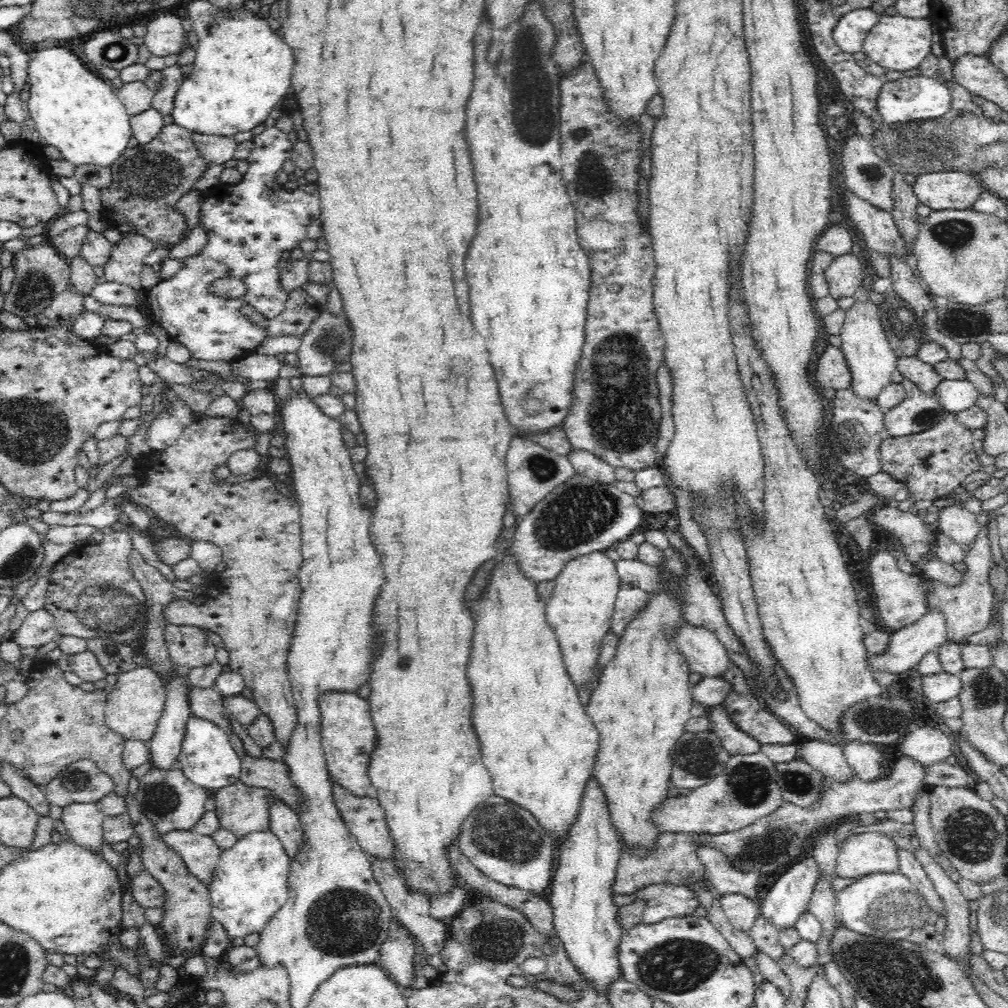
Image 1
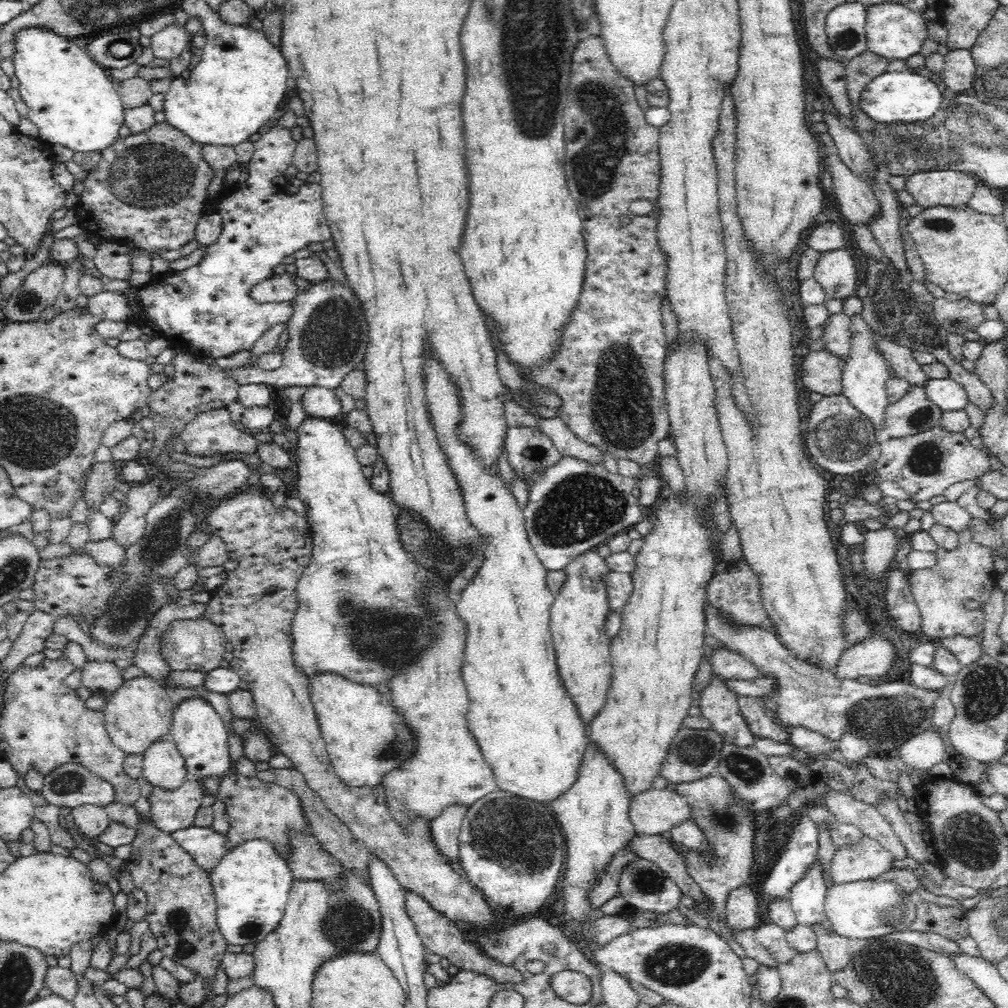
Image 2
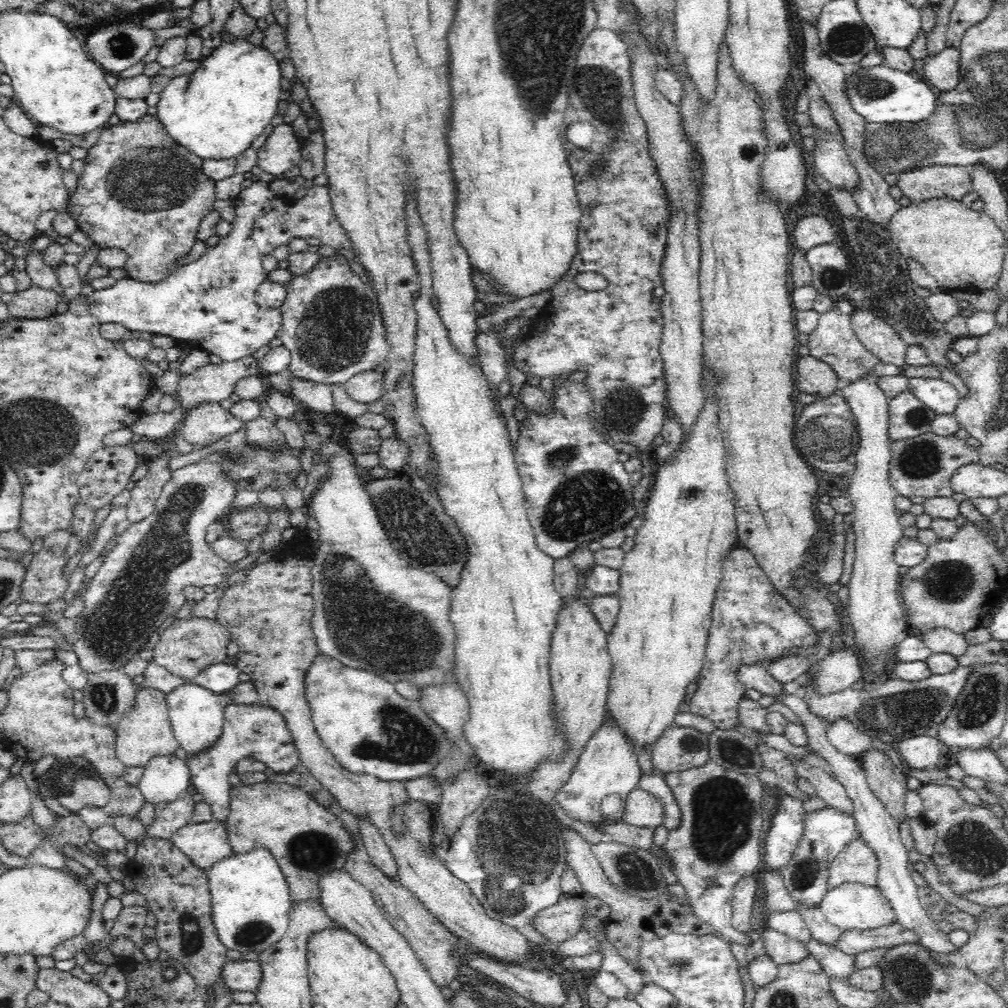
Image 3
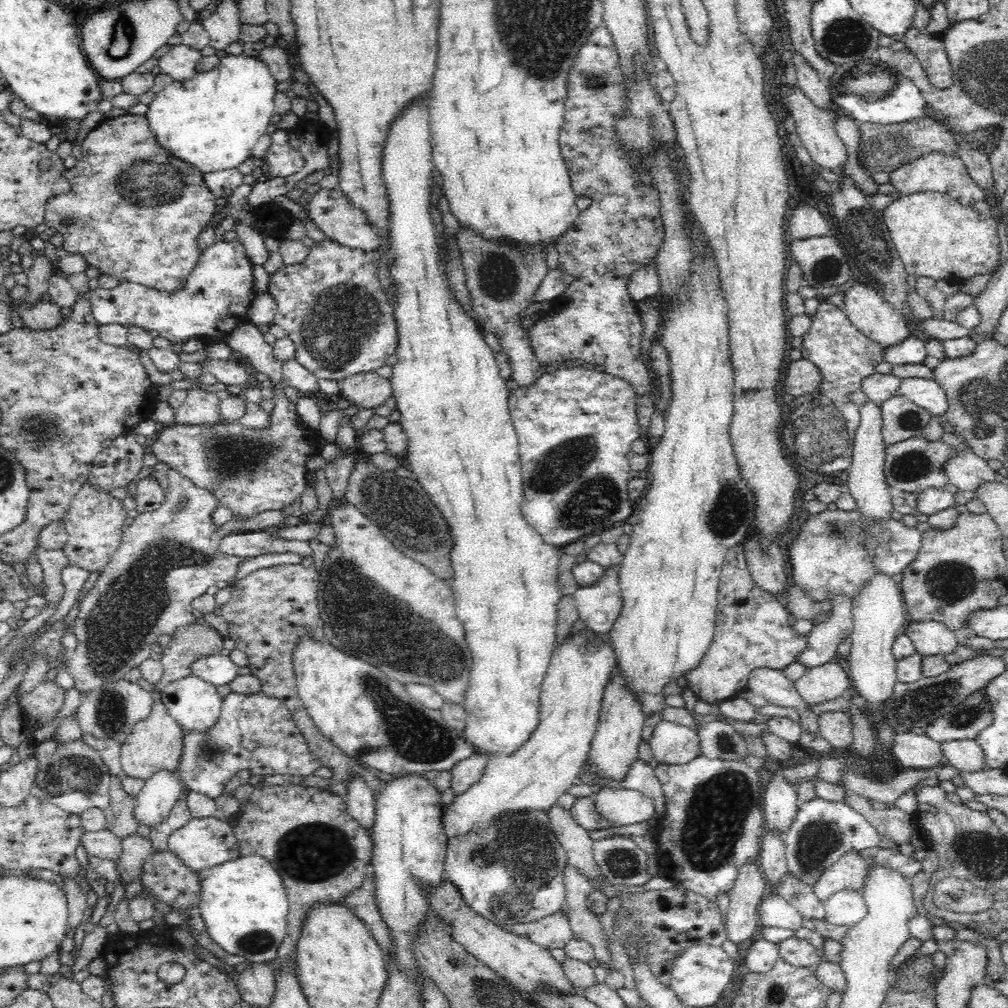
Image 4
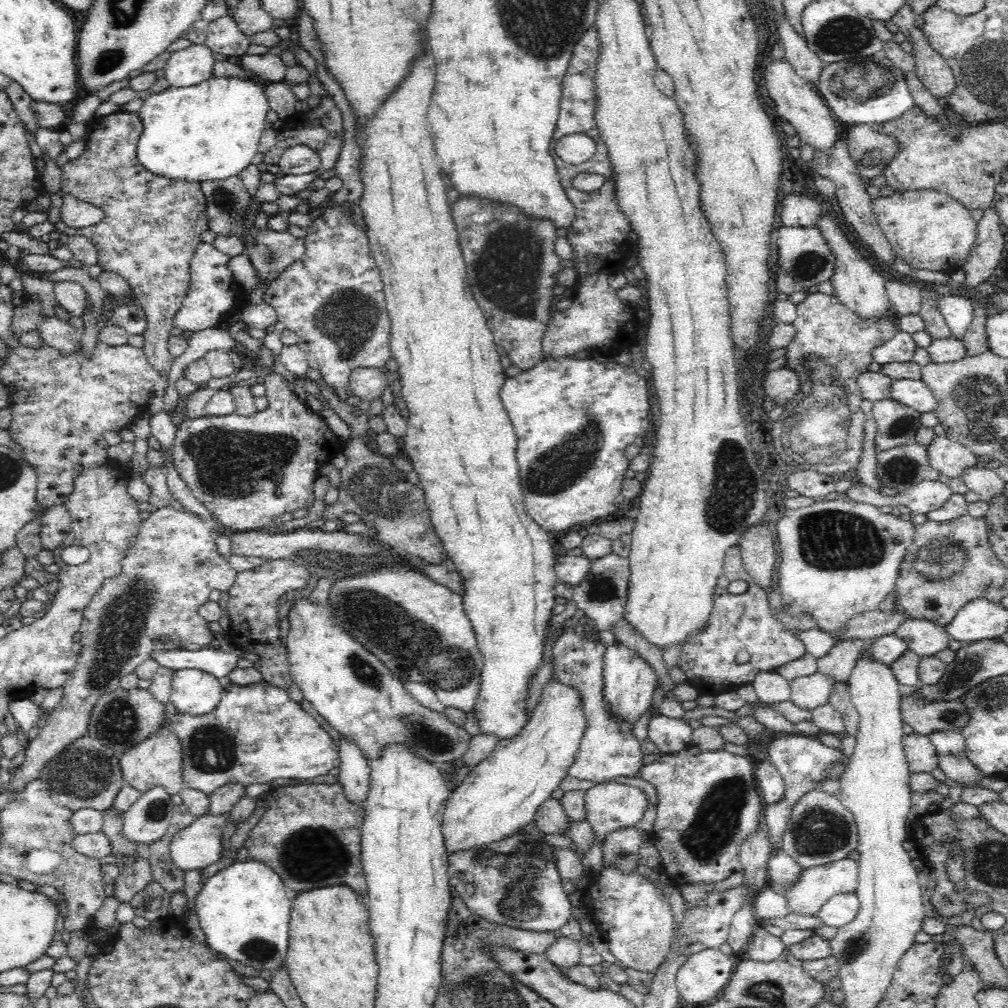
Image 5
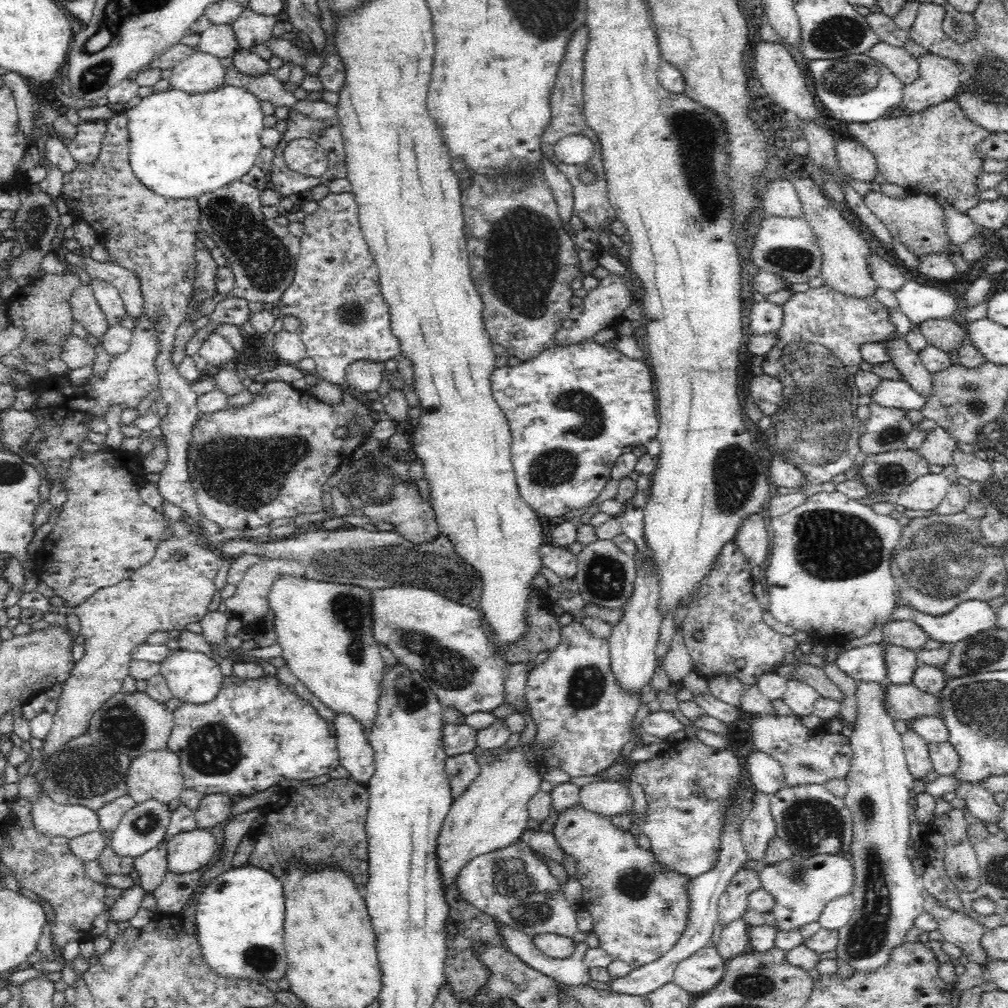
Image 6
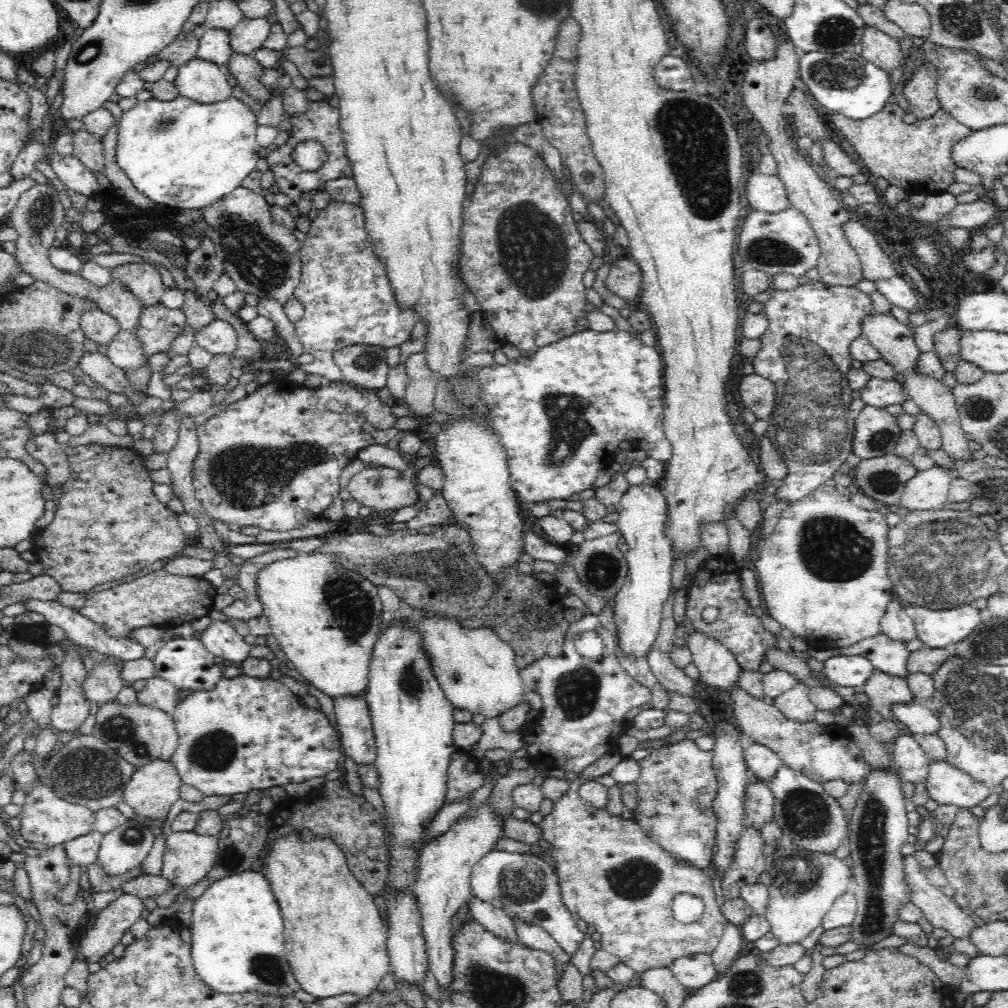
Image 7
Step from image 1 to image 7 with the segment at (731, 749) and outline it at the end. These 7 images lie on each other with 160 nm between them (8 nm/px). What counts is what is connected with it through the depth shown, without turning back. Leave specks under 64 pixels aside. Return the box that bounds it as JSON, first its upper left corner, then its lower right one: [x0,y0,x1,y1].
[685,558,776,671]

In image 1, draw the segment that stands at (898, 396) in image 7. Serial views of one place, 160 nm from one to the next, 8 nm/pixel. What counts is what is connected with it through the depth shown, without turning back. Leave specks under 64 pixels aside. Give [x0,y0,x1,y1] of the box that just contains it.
[933,379,980,412]

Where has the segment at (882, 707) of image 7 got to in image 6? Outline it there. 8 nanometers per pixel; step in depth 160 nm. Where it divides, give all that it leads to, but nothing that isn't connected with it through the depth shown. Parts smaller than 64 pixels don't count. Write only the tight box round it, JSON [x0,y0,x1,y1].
[885,681,943,725]

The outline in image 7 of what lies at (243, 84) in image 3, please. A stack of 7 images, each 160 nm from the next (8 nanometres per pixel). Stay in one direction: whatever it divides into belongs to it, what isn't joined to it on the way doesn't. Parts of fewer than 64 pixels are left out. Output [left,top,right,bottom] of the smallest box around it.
[116,96,260,209]

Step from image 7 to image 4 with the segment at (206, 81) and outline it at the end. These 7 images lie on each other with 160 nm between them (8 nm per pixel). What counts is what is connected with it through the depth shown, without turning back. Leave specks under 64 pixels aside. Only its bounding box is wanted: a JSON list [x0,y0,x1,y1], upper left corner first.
[159,44,202,83]

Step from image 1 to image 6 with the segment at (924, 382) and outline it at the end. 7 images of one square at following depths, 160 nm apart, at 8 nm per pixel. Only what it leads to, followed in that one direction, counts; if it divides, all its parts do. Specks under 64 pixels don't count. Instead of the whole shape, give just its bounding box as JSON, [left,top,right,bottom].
[787,174,878,299]

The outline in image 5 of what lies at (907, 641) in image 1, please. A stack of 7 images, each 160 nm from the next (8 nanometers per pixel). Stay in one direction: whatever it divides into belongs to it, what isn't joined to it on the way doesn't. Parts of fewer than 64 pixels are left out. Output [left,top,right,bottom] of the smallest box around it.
[789,672,836,710]

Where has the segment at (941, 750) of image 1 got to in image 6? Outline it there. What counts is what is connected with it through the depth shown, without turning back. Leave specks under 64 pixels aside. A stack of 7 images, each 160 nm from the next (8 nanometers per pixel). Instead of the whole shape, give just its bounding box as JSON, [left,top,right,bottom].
[901,728,933,779]

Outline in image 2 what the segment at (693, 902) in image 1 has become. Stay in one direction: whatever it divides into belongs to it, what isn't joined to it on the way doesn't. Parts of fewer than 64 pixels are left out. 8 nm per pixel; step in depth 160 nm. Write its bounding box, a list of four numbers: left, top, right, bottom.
[617,857,681,913]

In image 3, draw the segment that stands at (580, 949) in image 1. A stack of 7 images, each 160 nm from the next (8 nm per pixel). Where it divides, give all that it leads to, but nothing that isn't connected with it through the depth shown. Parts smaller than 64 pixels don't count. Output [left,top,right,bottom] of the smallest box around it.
[555,723,643,829]

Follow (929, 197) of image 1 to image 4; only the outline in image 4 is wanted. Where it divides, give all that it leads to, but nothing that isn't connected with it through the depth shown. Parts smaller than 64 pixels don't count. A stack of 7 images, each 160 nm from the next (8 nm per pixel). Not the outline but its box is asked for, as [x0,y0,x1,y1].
[889,152,985,206]

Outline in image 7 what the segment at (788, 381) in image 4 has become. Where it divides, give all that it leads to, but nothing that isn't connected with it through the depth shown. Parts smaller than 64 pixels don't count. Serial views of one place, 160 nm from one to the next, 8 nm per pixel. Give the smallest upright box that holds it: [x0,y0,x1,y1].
[738,373,777,420]

